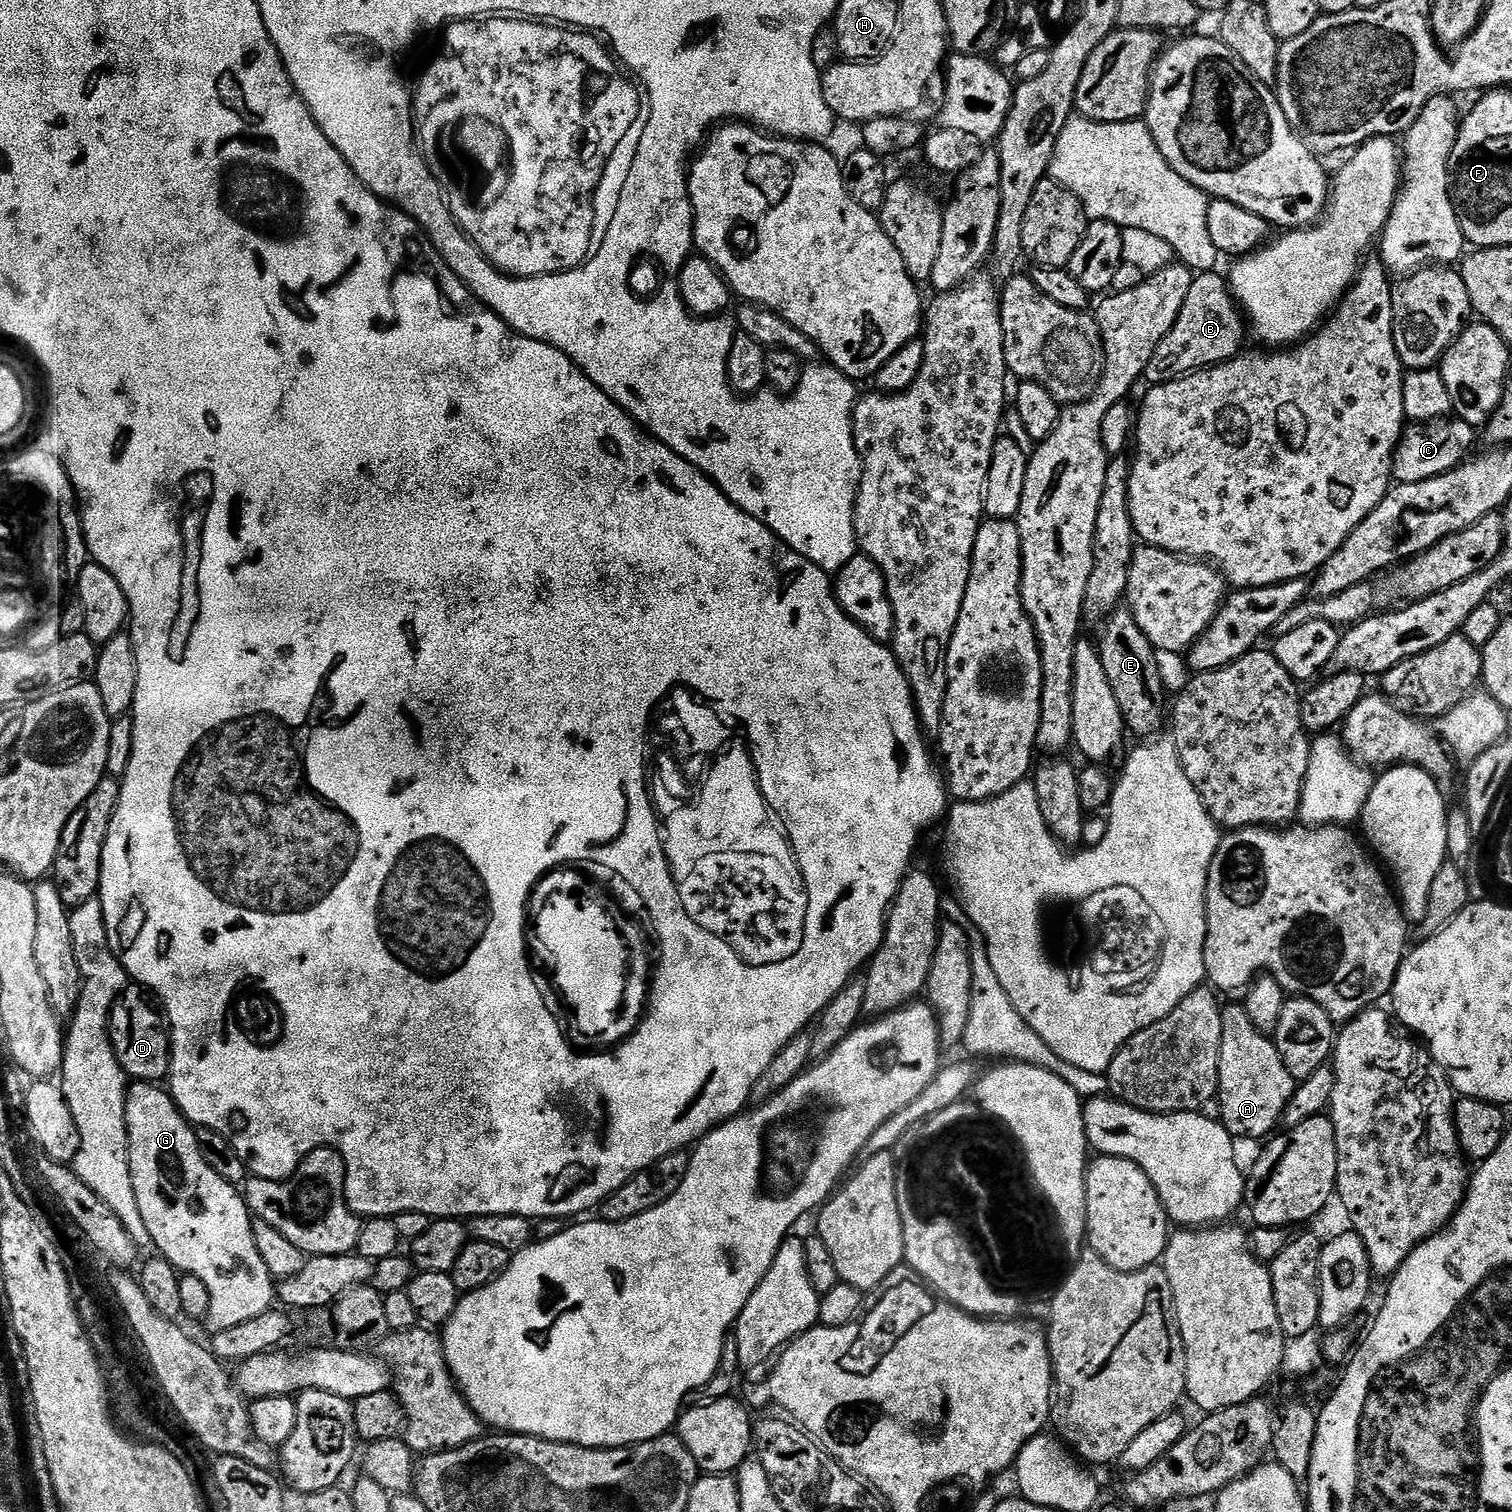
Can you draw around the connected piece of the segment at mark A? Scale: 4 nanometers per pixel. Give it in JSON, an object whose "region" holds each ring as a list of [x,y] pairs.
{"region":[[[1225,1003],[1222,1011],[1222,1050],[1218,1058],[1219,1121],[1233,1138],[1245,1136],[1248,1140],[1263,1141],[1281,1127],[1284,1111],[1296,1093],[1298,1082],[1290,1070],[1286,1070],[1275,1039],[1257,1030],[1243,1003]]]}

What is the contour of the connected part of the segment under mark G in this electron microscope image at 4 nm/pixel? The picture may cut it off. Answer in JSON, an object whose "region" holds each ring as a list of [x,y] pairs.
{"region":[[[156,1082],[133,1083],[128,1089],[126,1102],[130,1178],[142,1210],[142,1222],[146,1222],[146,1230],[150,1230],[155,1251],[170,1261],[177,1272],[206,1282],[210,1290],[210,1310],[206,1317],[209,1329],[242,1326],[242,1322],[250,1322],[250,1318],[269,1312],[274,1304],[272,1275],[270,1270],[266,1270],[266,1262],[258,1258],[258,1250],[254,1246],[253,1217],[237,1185],[214,1174],[206,1158],[202,1158],[197,1129],[188,1123],[180,1107],[172,1101],[171,1091],[160,1087]]]}

